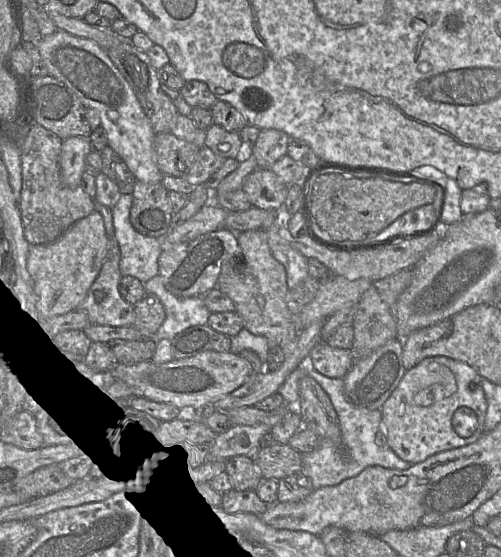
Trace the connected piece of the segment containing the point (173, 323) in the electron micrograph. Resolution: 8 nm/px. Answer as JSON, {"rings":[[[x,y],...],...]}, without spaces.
{"rings":[[[159,275],[144,283],[147,293],[155,294],[162,302],[166,317],[154,338],[172,340],[184,330],[208,323],[211,312],[207,309],[203,296],[178,297],[170,293]]]}

